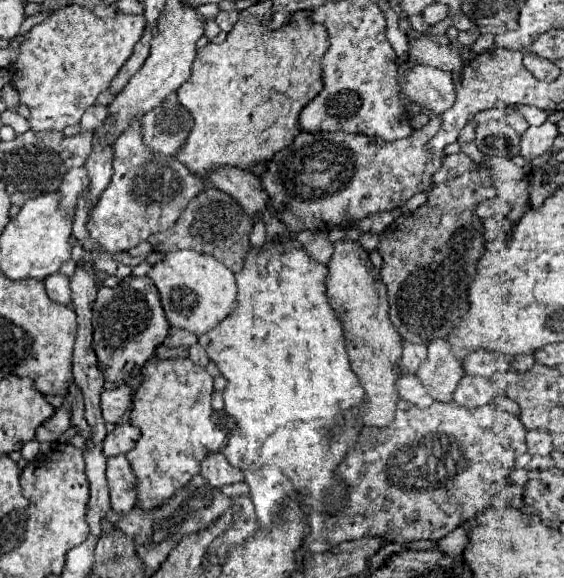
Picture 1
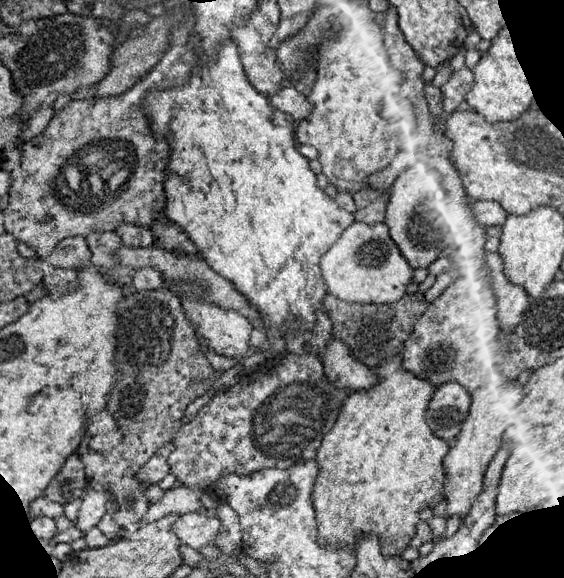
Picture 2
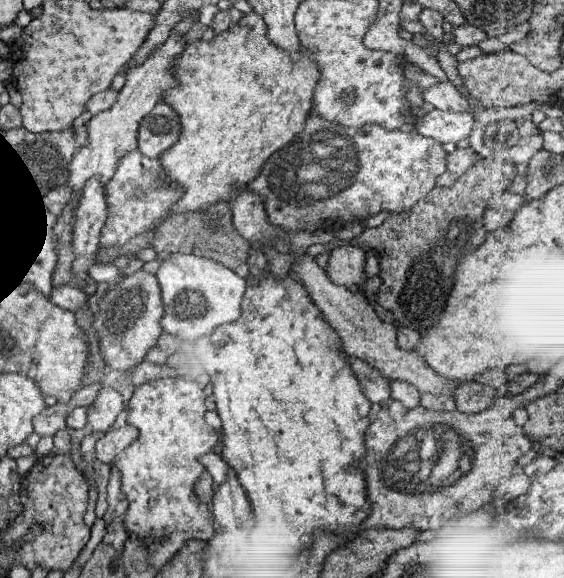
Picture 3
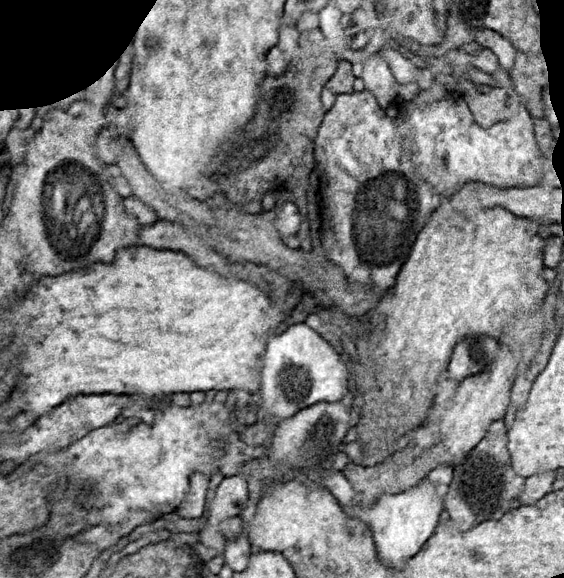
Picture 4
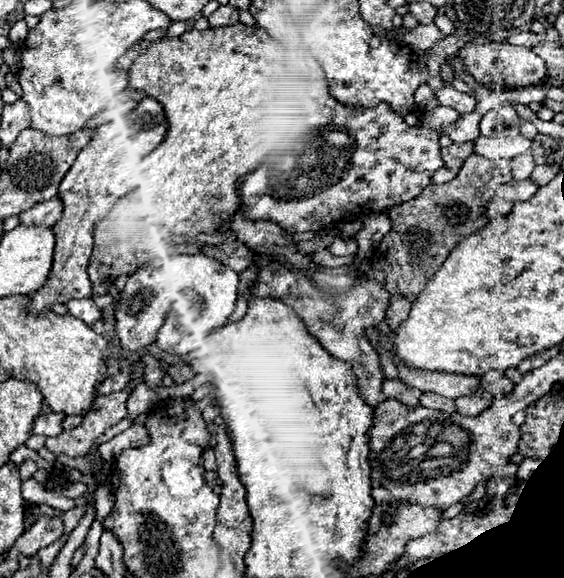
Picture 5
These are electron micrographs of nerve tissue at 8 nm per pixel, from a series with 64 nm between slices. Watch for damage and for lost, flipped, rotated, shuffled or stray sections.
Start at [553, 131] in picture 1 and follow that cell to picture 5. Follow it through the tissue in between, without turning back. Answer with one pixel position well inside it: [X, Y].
[492, 147]

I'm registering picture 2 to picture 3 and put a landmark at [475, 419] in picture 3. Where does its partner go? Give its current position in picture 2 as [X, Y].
[61, 230]

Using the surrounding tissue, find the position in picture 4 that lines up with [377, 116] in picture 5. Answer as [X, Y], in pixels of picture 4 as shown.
[405, 141]

